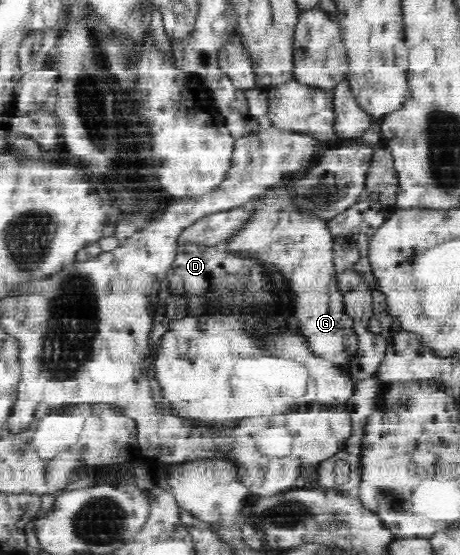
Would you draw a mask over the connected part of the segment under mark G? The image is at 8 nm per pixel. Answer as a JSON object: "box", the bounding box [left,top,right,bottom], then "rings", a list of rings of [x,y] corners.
{"box":[223,188,358,366],"rings":[[[273,188],[243,232],[227,241],[223,248],[279,268],[295,294],[294,313],[313,354],[338,366],[349,364],[356,357],[358,334],[354,320],[346,313],[342,290],[339,290],[334,242],[327,223],[317,217],[297,214],[291,210],[289,200],[279,196],[279,188]]]}

